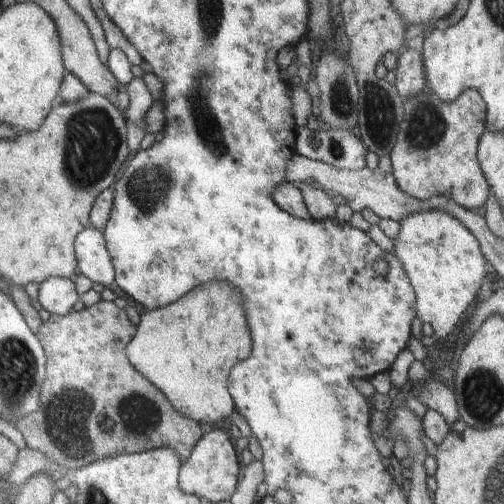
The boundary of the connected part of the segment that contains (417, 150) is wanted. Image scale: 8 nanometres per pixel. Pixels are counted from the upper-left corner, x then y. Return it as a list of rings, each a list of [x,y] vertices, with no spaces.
[[[407,49],[397,58],[395,80],[392,84],[402,101],[402,119],[399,123],[393,148],[388,154],[397,188],[407,196],[426,201],[431,197],[446,196],[464,209],[483,207],[488,186],[476,159],[476,146],[485,132],[486,106],[473,89],[461,92],[453,102],[441,102],[426,86],[419,52]]]

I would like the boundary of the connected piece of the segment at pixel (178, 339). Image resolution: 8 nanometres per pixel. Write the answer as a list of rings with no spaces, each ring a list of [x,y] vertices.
[[[207,282],[193,288],[193,292],[186,292],[185,298],[176,303],[154,311],[146,310],[135,338],[128,344],[128,357],[143,376],[149,376],[149,380],[153,380],[153,384],[169,396],[168,399],[181,414],[208,428],[235,410],[227,389],[228,372],[249,356],[251,347],[247,318],[243,316],[239,294],[229,288],[227,282]]]

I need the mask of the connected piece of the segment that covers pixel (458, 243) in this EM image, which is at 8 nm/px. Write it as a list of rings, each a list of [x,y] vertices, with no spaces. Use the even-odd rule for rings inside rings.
[[[441,211],[413,213],[399,222],[399,234],[392,242],[395,256],[400,260],[409,284],[412,286],[415,299],[416,317],[433,329],[433,336],[452,338],[454,330],[469,312],[471,306],[485,292],[485,260],[482,257],[477,240],[466,231],[466,228],[452,216]]]

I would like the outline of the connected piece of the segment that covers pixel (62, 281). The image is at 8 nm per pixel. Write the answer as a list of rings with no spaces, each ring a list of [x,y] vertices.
[[[51,277],[40,284],[38,302],[51,315],[67,316],[73,312],[75,304],[82,300],[73,279]]]

